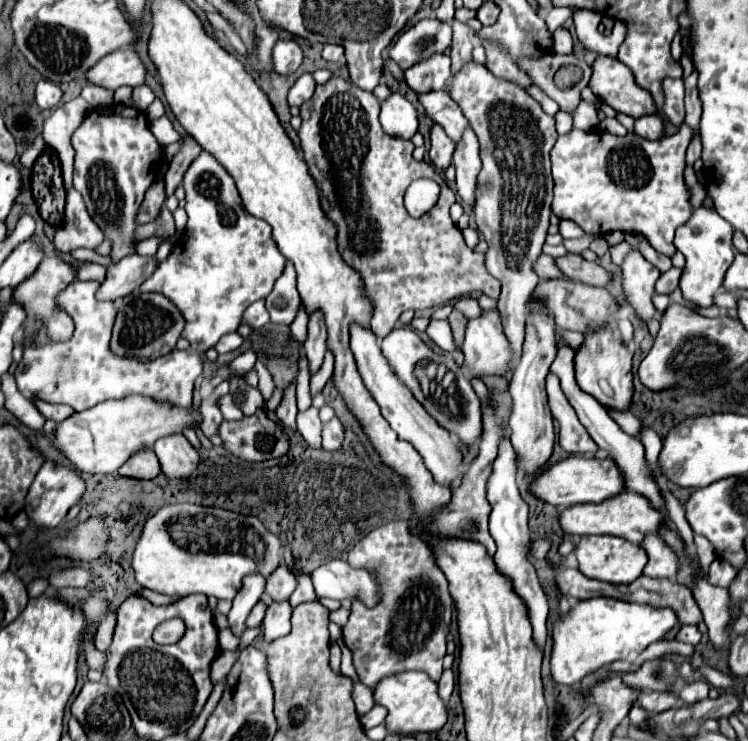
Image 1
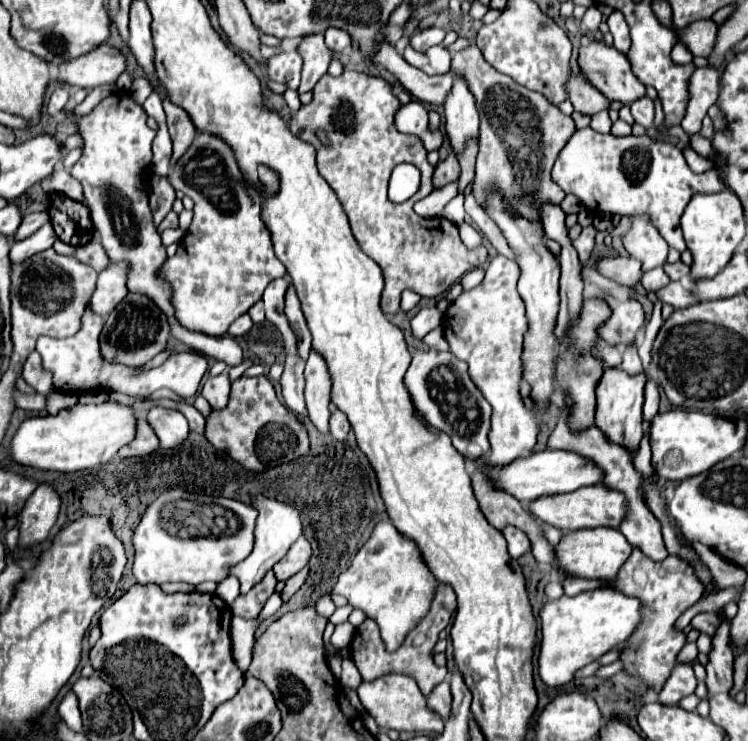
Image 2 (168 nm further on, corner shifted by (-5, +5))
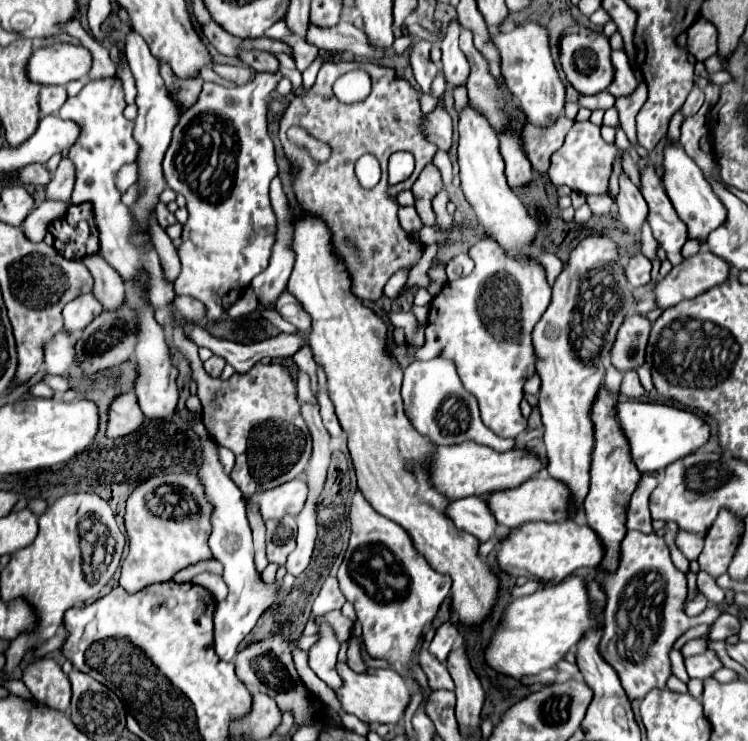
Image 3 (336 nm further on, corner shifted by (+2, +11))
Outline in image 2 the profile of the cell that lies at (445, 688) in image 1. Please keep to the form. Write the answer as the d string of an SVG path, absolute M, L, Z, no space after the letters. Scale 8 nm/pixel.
M447 680L441 682L439 686L435 686L435 690L427 698L427 704L429 704L429 708L433 712L441 714L443 720L449 716L449 710L451 710L451 688L447 686Z

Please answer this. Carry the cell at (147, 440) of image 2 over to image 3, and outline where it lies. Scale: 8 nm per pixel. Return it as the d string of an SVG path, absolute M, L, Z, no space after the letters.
M134 392L118 394L108 408L108 438L120 438L134 432L144 422L144 414L138 406Z

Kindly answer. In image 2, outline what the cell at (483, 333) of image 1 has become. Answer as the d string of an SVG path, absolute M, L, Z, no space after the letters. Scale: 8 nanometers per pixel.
M497 254L485 272L485 280L481 286L463 292L443 314L443 330L445 338L451 346L451 352L469 364L469 376L475 382L475 386L481 390L481 394L487 398L487 402L493 408L491 414L491 432L489 432L489 442L491 442L491 456L489 464L491 466L505 466L507 462L515 462L515 458L527 456L533 446L535 438L539 432L535 416L523 406L521 396L519 396L519 382L521 382L521 352L523 352L523 336L527 332L527 318L525 318L525 306L523 300L517 292L517 282L515 282L515 262Z

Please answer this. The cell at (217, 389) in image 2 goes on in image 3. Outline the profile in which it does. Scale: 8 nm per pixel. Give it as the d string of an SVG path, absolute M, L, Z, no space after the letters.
M212 356L212 358L208 358L208 360L204 362L204 370L206 370L212 378L218 378L220 372L222 372L222 368L224 368L224 364L226 364L224 358L220 358L220 356Z

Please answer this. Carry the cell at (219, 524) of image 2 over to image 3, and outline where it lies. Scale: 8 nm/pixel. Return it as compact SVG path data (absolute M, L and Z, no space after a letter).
M158 474L134 488L126 500L124 526L130 538L128 556L122 562L118 584L134 594L144 586L166 582L178 570L210 558L210 510L204 488L194 474Z

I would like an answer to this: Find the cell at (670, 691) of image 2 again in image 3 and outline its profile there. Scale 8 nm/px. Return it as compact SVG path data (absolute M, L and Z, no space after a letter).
M706 650L698 656L690 656L684 660L686 662L686 670L688 670L688 676L690 678L708 678L712 672L716 672L718 668L722 668L722 662L720 658L716 656L714 650Z

